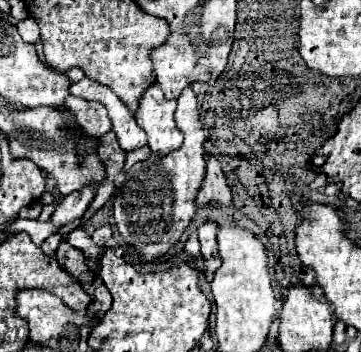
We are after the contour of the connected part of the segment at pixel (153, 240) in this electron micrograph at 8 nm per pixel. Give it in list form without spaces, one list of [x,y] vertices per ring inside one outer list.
[[[190,87],[182,91],[178,97],[176,109],[176,125],[184,133],[182,149],[170,153],[170,157],[152,157],[148,161],[136,163],[124,175],[124,183],[116,191],[114,199],[114,223],[126,245],[134,247],[144,263],[156,261],[166,255],[182,237],[190,221],[194,219],[196,207],[194,199],[206,175],[204,163],[204,131],[200,123],[200,115],[196,109],[196,95]]]

